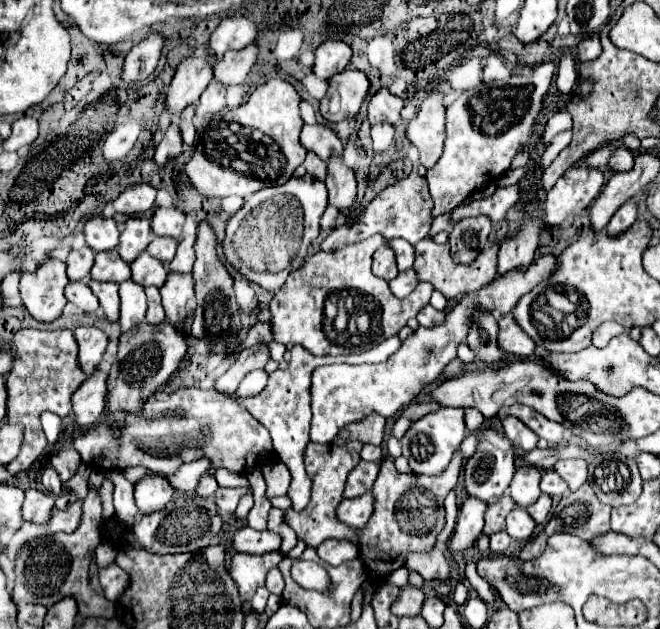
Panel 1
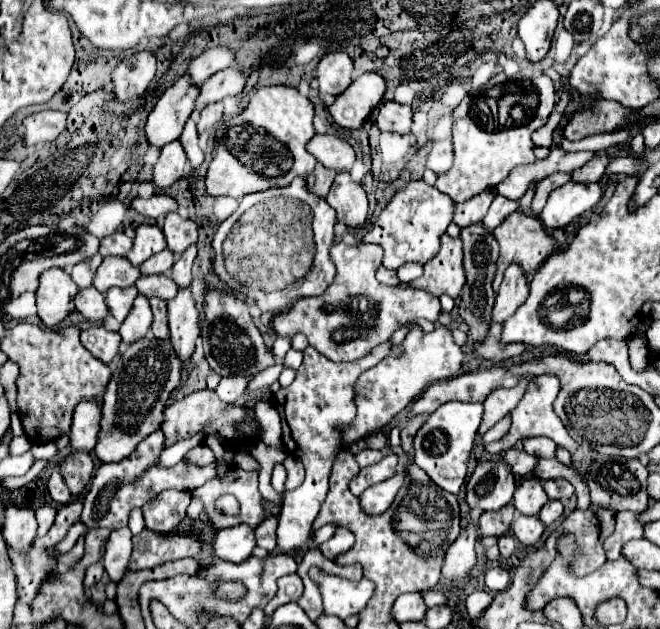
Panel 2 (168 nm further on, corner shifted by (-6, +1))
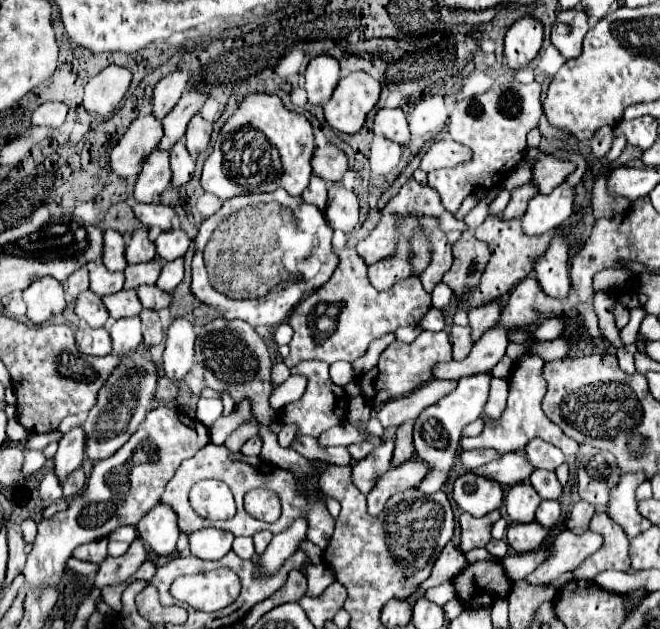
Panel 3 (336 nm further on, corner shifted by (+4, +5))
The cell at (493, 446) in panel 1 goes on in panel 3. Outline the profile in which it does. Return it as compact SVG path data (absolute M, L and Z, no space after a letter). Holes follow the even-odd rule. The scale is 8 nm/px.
M466 472L456 478L452 498L464 512L472 516L484 516L500 508L504 492L494 480Z

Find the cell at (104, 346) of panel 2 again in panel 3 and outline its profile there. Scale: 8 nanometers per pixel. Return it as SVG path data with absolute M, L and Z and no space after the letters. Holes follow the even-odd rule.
M80 328L76 332L76 346L90 356L110 354L110 334L106 328Z

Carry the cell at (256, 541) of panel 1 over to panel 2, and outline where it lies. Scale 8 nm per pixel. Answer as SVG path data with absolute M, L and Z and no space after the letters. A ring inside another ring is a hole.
M240 524L234 528L224 528L214 540L214 556L228 562L242 562L252 556L256 548L256 534L250 526Z

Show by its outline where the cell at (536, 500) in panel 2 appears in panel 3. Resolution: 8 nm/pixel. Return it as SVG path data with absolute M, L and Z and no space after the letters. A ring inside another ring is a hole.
M516 484L506 496L506 512L514 522L532 522L542 498L530 484Z

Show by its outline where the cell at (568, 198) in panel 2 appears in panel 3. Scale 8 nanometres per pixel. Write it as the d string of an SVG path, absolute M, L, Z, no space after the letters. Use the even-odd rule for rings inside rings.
M566 182L554 188L550 194L536 194L522 218L522 230L528 236L540 236L564 224L572 214L574 196L574 188Z

